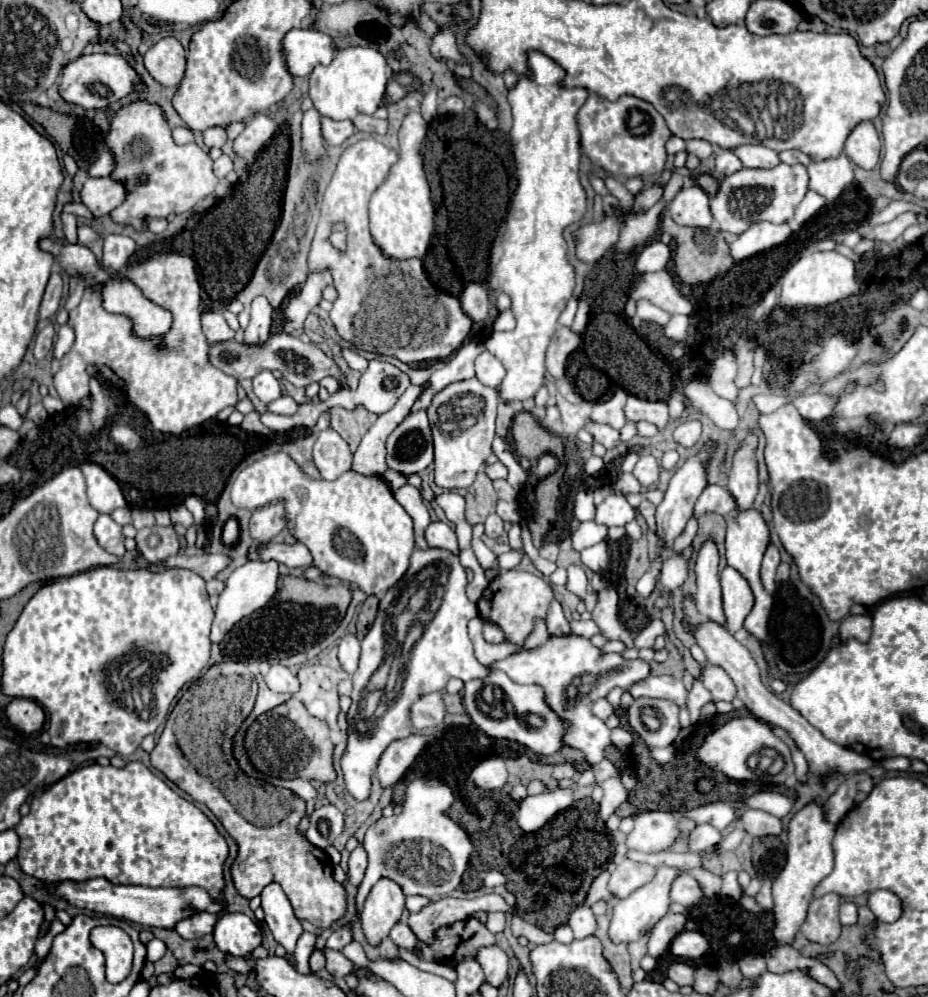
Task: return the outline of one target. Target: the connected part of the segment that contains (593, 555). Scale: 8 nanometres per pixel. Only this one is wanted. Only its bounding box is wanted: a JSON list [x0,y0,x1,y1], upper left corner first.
[582,542,610,572]

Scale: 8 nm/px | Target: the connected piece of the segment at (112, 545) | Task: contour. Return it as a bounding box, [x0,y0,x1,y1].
[94,514,126,556]

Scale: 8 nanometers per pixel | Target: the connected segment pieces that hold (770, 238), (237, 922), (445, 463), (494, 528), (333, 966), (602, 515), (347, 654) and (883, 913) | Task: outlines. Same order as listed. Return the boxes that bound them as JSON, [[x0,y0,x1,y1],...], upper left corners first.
[[730,222,792,260],[214,914,262,954],[428,378,498,490],[484,514,504,538],[324,948,374,978],[596,496,634,526],[338,634,360,674],[868,890,902,922]]

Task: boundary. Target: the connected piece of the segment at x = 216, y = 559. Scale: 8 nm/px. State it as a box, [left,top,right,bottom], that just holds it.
[162,554,230,580]

